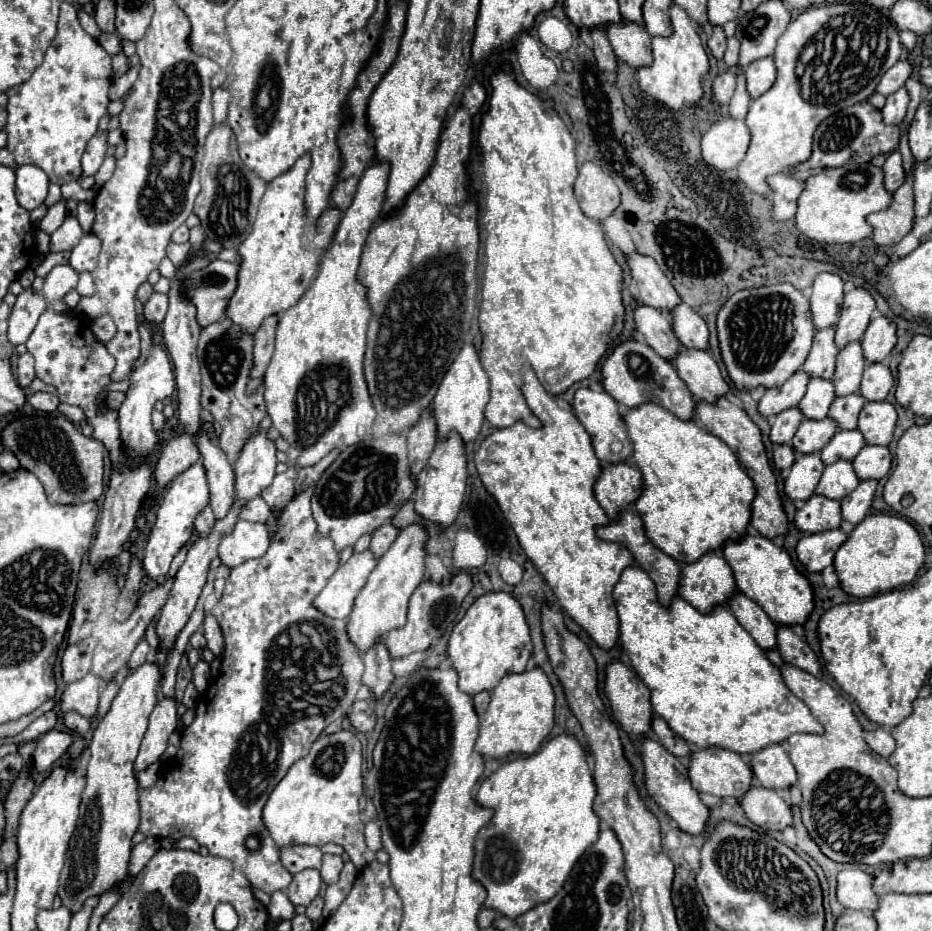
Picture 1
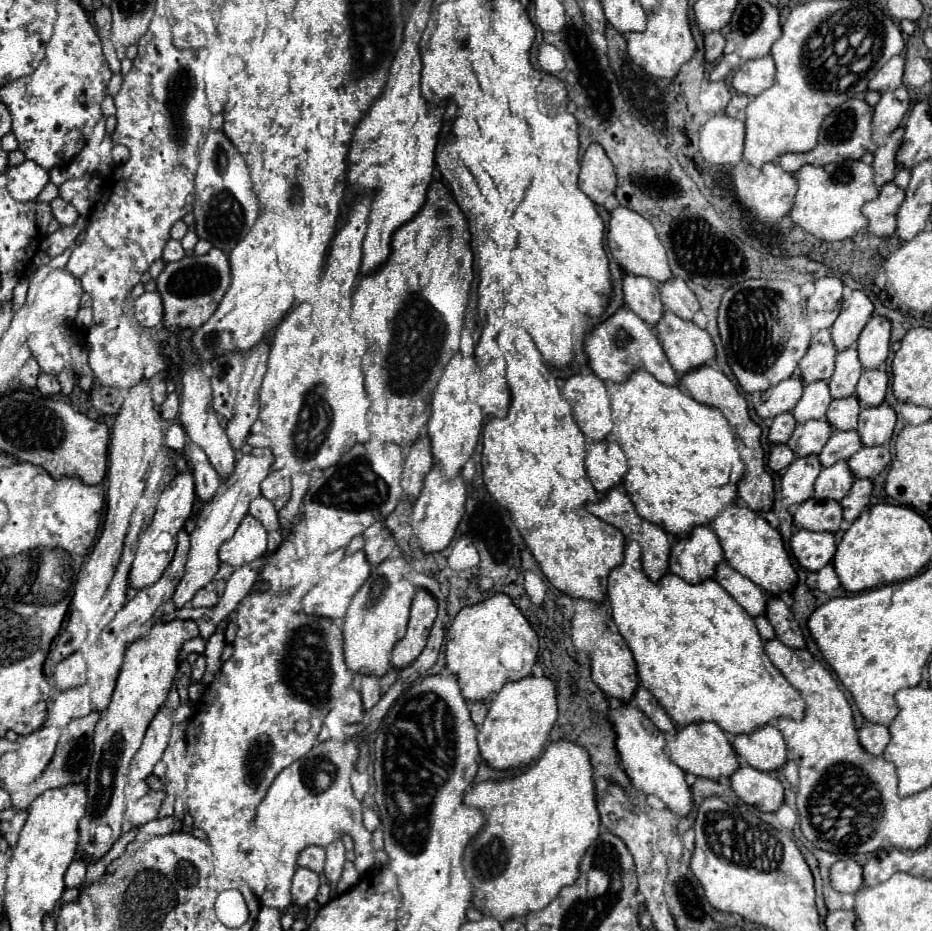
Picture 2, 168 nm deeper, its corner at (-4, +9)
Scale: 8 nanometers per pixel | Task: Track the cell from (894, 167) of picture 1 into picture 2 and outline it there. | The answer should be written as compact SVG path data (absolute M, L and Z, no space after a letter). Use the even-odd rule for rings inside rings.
M899 127L884 139L884 143L874 151L874 163L872 163L872 169L874 169L874 185L876 187L882 187L884 183L892 181L894 175L896 175L896 151L900 147L900 141L902 141L902 135L904 135L904 129Z

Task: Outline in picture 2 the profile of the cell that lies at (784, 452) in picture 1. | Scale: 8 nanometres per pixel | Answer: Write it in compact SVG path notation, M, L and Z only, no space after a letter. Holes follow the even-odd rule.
M774 445L770 457L768 457L768 467L772 471L782 471L794 461L794 453L790 451L788 445Z

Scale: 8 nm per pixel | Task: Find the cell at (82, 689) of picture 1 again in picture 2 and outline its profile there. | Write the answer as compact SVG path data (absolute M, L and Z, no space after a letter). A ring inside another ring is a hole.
M82 685L70 691L62 691L54 701L48 703L48 719L46 725L54 725L58 729L66 727L70 719L86 717L92 711L90 705L90 687Z

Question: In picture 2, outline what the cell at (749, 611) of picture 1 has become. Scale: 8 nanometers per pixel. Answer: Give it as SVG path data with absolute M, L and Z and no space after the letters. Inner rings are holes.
M720 561L716 565L716 573L714 579L734 597L734 601L746 609L748 615L756 617L762 615L766 609L766 597L762 593L762 589L752 583L748 577L740 575L738 571L734 571L726 561Z

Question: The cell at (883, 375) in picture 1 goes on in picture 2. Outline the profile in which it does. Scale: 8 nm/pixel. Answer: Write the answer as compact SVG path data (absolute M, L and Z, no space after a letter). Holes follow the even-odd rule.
M866 369L856 385L856 395L858 399L872 407L872 405L880 405L884 403L886 397L886 389L888 389L888 375L882 369Z

